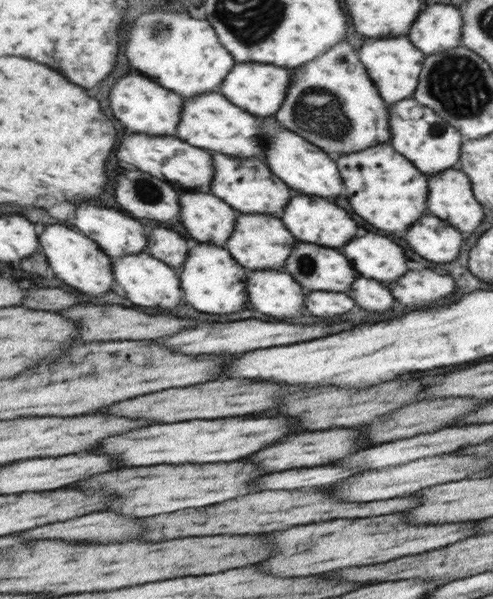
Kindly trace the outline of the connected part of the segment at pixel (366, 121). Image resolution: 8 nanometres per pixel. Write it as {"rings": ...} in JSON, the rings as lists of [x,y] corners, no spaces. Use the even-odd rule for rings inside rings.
{"rings":[[[349,43],[331,49],[327,57],[319,56],[319,61],[311,61],[303,69],[295,69],[291,77],[285,103],[274,115],[285,129],[299,133],[303,139],[319,145],[319,149],[327,149],[327,153],[336,156],[363,151],[392,139],[389,105]]]}

